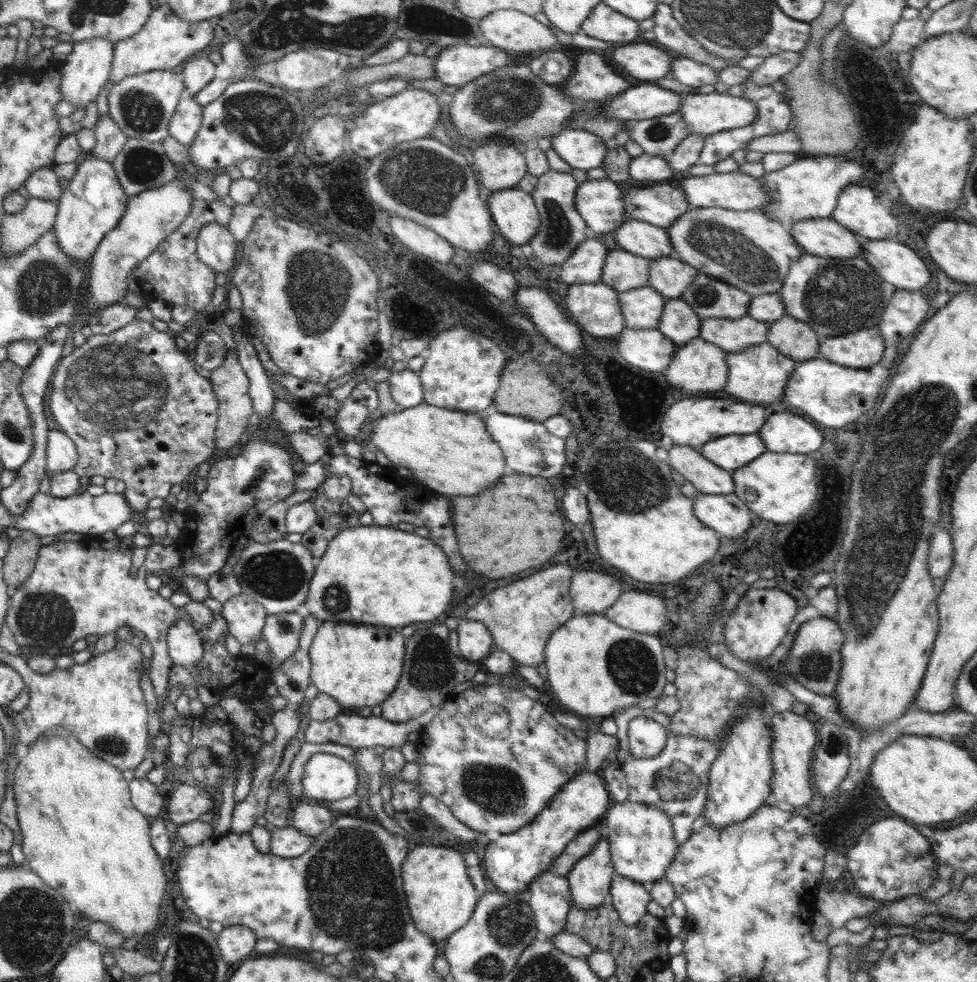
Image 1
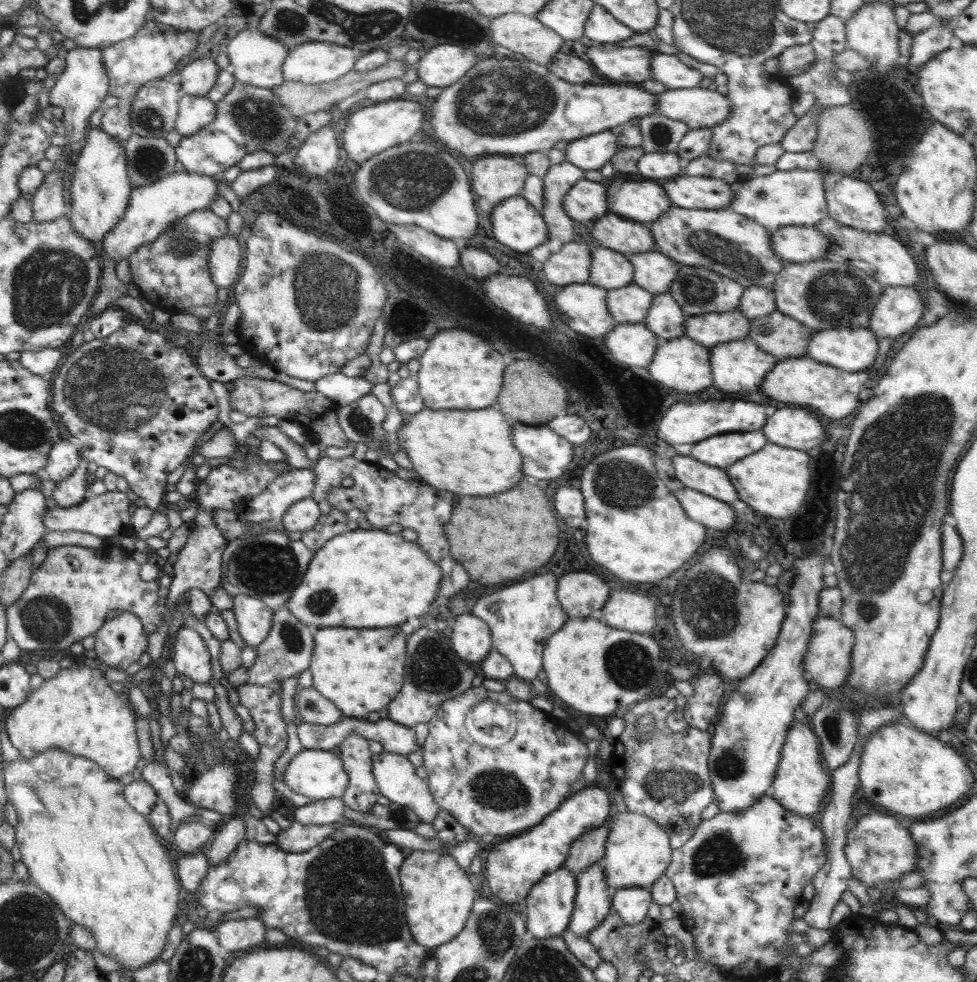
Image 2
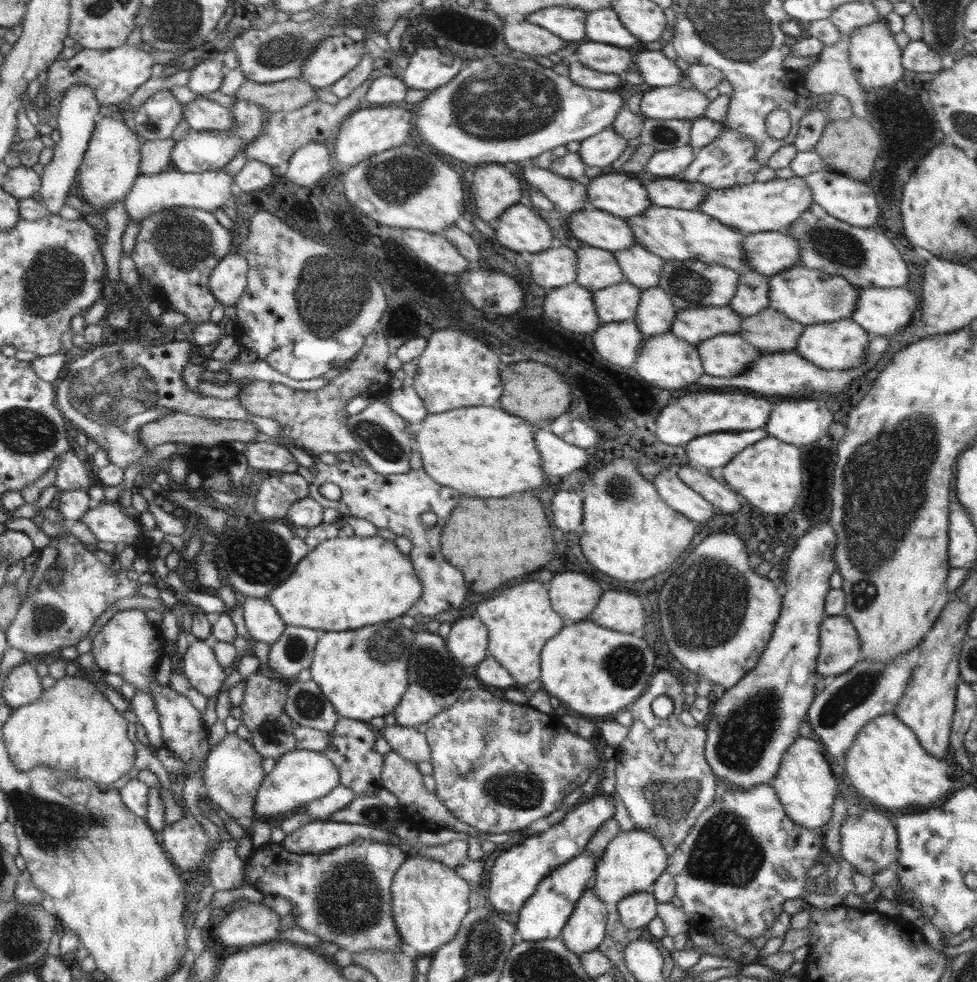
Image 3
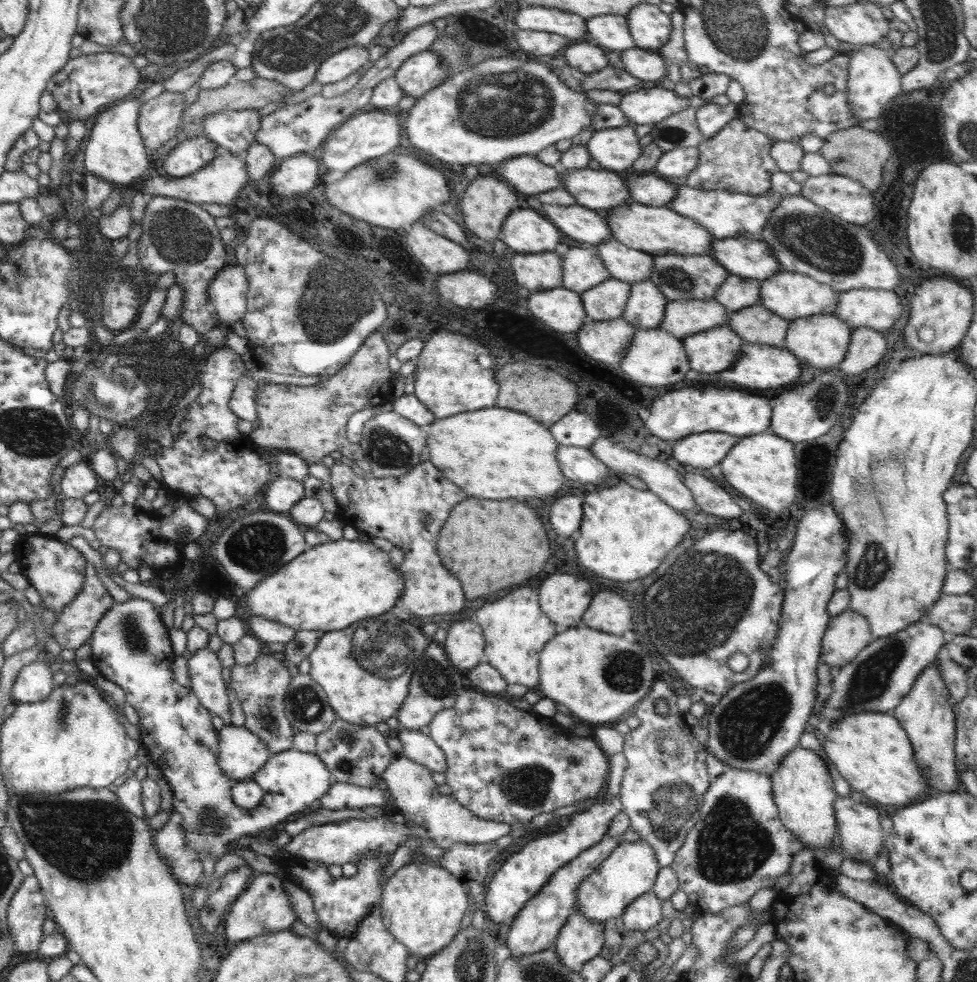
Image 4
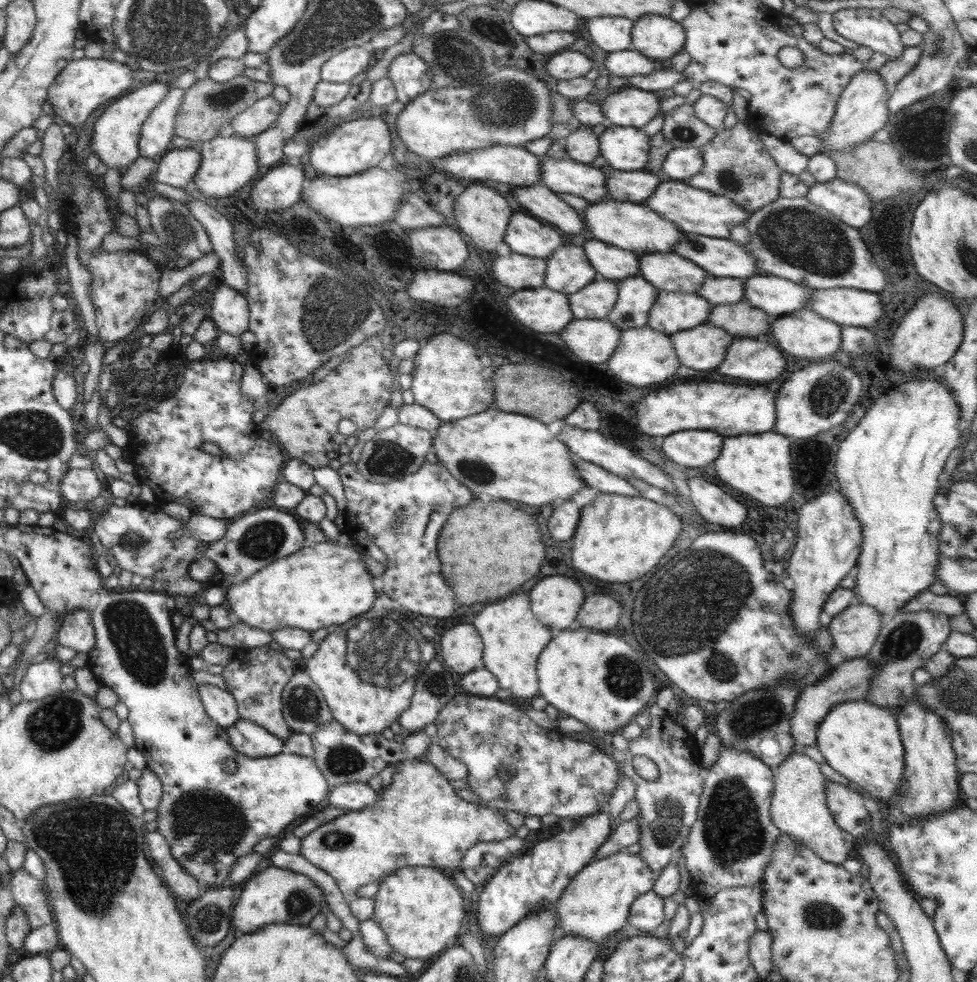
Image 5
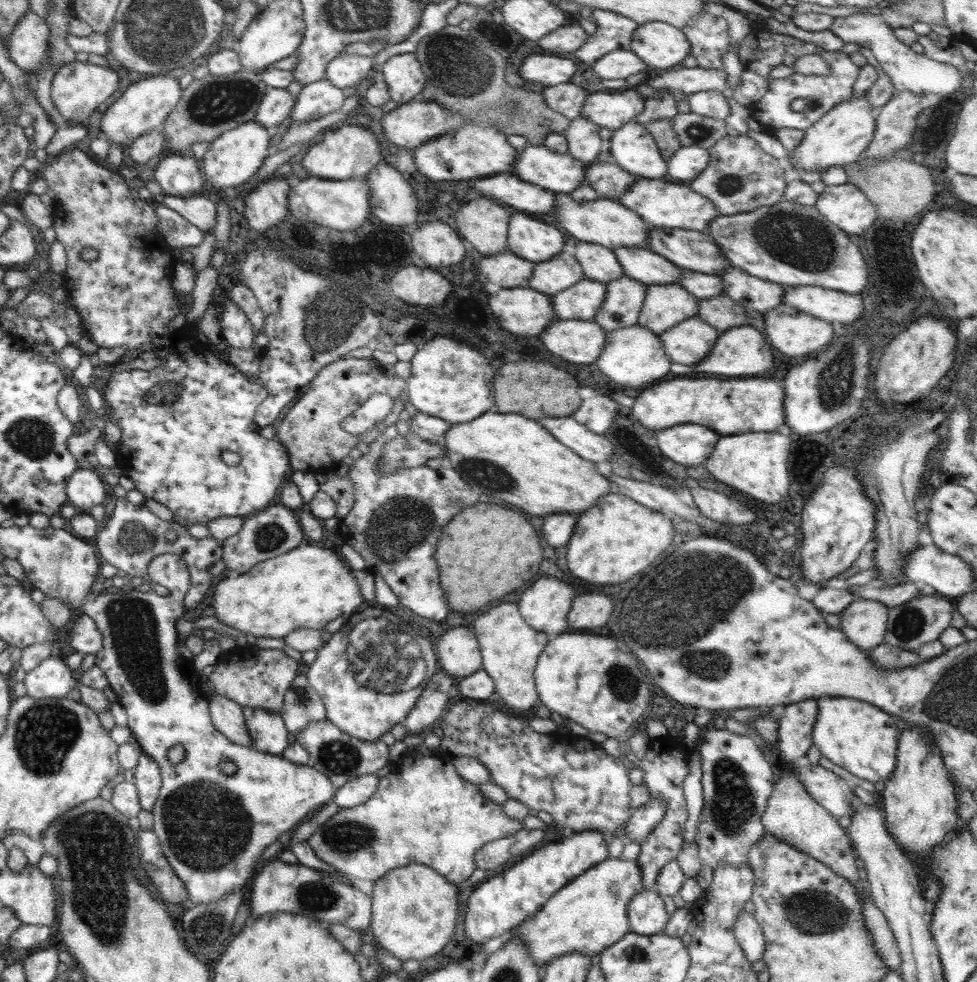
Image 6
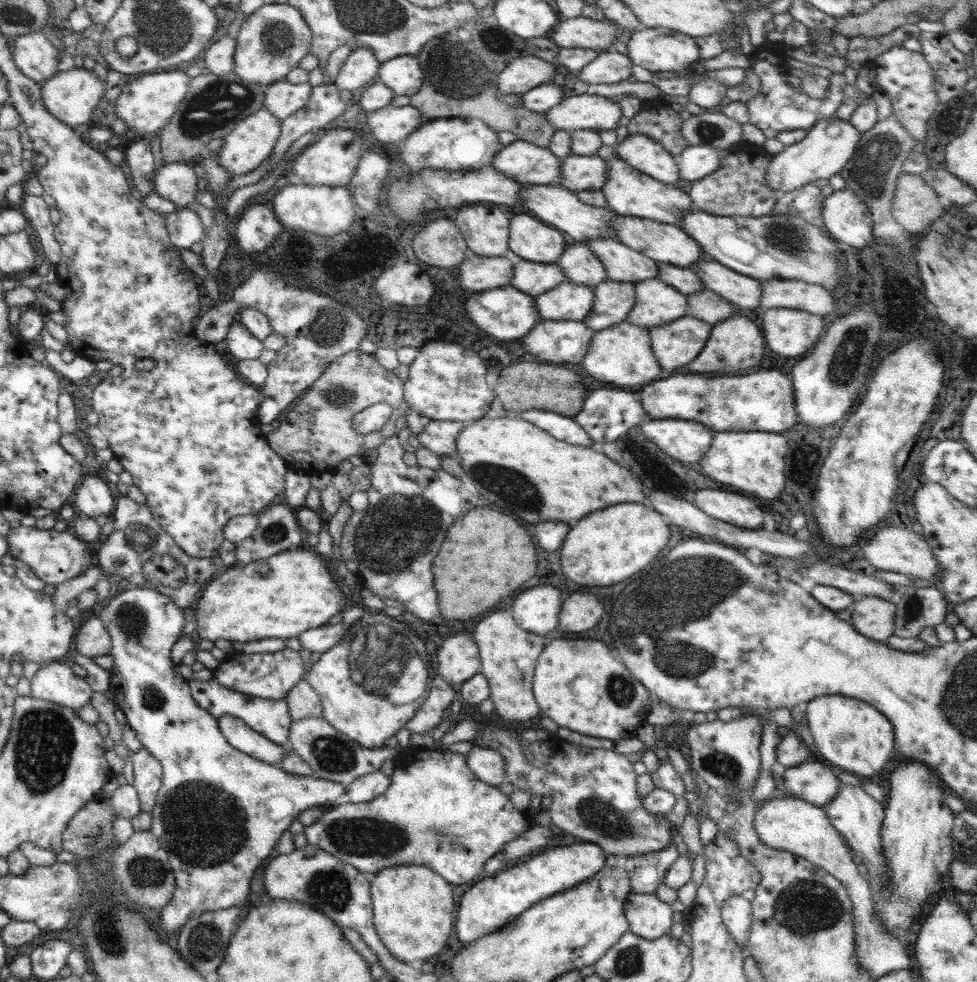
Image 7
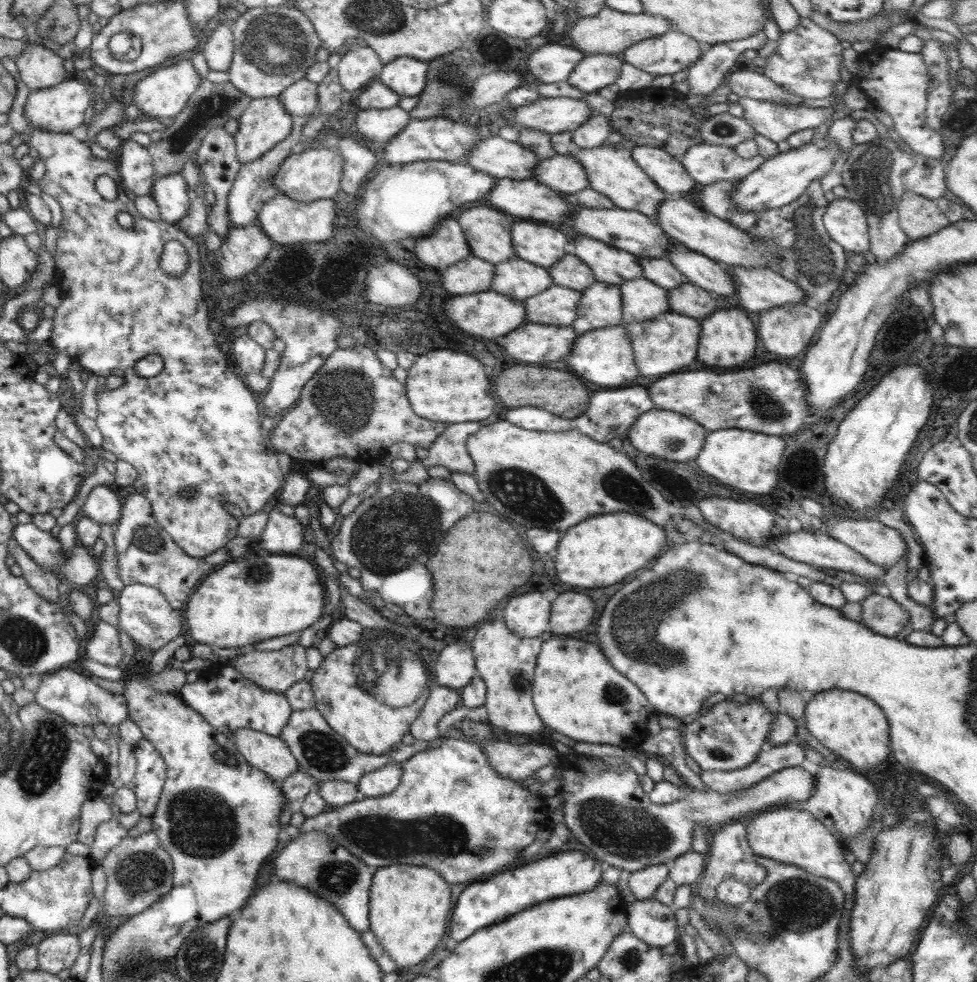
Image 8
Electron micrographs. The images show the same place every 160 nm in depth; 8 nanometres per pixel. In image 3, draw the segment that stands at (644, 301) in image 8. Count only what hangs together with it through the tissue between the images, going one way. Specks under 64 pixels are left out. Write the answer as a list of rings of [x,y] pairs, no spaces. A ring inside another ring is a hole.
[[[700,307],[676,312],[670,333],[692,345],[718,334],[739,332],[741,318],[729,307]]]

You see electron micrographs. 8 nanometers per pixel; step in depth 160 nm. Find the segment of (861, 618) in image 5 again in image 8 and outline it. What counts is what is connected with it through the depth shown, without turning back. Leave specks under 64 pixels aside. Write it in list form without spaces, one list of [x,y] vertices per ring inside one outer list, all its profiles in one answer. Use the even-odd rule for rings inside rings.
[[[881,591],[870,594],[860,603],[861,623],[876,634],[895,638],[909,624],[910,615],[888,593]]]

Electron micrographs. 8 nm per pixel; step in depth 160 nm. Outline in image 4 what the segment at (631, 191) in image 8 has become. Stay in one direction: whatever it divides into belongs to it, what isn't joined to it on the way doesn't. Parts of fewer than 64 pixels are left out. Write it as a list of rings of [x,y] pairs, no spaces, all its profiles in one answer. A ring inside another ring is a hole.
[[[684,181],[677,182],[677,187],[676,198],[668,208],[699,222],[714,239],[739,236],[739,230],[747,232],[750,237],[758,237],[783,199],[772,189],[761,195],[747,195],[725,190],[700,190],[686,185]]]

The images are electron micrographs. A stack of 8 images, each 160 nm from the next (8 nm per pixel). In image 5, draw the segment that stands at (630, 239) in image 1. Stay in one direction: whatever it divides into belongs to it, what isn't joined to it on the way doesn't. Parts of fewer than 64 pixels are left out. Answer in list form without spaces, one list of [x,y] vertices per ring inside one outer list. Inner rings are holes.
[[[541,183],[534,186],[516,186],[511,189],[514,189],[516,200],[530,212],[530,215],[555,228],[560,228],[566,234],[587,235],[583,215],[568,206],[546,185]]]

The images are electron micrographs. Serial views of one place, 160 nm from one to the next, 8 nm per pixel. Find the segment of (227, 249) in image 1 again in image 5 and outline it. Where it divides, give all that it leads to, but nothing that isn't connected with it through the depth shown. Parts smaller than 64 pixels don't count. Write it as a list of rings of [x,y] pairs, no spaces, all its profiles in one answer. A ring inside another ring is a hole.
[[[221,282],[210,302],[208,318],[219,331],[239,339],[248,331],[249,307],[247,298],[239,290]]]

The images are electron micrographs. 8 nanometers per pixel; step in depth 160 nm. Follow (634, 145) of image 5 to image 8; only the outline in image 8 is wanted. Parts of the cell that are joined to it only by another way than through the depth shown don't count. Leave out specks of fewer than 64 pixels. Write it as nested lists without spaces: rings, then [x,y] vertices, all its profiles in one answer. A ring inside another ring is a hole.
[[[634,145],[631,156],[636,164],[668,195],[683,196],[696,184],[679,158],[653,146]]]

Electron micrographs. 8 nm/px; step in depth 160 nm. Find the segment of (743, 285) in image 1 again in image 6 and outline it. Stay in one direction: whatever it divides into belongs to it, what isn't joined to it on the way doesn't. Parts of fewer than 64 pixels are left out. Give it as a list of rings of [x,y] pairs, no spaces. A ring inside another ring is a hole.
[[[558,192],[555,193],[553,214],[555,219],[578,241],[599,244],[612,250],[628,246],[648,248],[647,238],[651,226],[618,200],[598,198],[590,202],[582,202],[574,200],[569,193]]]

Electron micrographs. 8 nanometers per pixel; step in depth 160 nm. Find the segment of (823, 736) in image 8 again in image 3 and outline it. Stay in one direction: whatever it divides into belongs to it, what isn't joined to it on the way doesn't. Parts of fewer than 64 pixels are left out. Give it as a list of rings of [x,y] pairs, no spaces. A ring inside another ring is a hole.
[[[893,713],[869,720],[845,752],[842,764],[854,791],[884,808],[906,808],[910,812],[910,806],[922,806],[926,811],[942,805],[956,790],[952,766],[929,755],[910,727]]]

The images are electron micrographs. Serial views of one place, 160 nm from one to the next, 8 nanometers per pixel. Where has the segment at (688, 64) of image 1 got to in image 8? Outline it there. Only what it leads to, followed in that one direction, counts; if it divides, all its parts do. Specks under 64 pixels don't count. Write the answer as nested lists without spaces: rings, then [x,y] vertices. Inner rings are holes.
[[[583,54],[566,81],[582,92],[597,93],[601,88],[615,83],[623,63],[622,57],[611,54]]]

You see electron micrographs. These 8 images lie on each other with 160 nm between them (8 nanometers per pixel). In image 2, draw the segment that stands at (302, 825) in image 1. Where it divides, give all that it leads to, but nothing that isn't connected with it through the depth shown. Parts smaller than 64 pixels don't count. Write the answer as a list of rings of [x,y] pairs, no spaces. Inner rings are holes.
[[[342,798],[313,801],[296,808],[294,819],[304,825],[332,825],[344,821],[346,808]]]

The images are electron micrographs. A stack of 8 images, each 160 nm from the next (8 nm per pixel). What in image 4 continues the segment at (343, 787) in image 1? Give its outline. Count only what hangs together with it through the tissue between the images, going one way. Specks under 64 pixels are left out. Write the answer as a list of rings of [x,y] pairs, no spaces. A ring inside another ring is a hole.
[[[132,596],[128,601],[114,603],[102,615],[91,636],[91,660],[100,675],[115,682],[124,690],[128,704],[134,707],[140,718],[140,741],[147,750],[149,760],[162,771],[163,778],[172,790],[172,813],[182,816],[182,830],[186,837],[186,848],[192,850],[198,860],[209,855],[220,860],[238,843],[245,843],[260,832],[269,830],[292,814],[304,812],[316,800],[328,793],[331,786],[331,774],[326,765],[314,754],[294,748],[271,754],[258,772],[251,776],[264,792],[263,800],[252,809],[241,808],[234,804],[232,797],[233,780],[218,766],[219,750],[218,728],[212,721],[211,712],[202,706],[191,688],[182,686],[172,674],[171,662],[176,658],[170,643],[169,630],[156,610],[158,606],[146,600]]]

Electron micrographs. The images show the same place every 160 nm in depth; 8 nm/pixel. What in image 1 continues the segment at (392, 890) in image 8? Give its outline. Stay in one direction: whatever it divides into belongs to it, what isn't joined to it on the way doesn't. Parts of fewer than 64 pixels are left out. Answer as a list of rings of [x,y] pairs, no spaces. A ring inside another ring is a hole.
[[[413,844],[402,864],[403,889],[414,926],[434,942],[446,941],[470,921],[479,897],[466,873],[463,854],[444,847]]]

